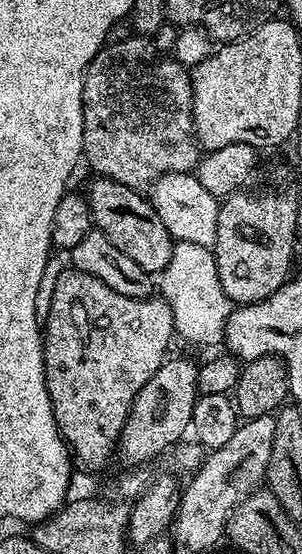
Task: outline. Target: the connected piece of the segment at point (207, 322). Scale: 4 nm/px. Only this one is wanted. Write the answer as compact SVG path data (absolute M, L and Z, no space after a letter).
M174 241L171 260L159 275L159 294L173 313L173 329L197 346L218 346L225 341L225 325L235 304L219 284L214 251L203 244Z

